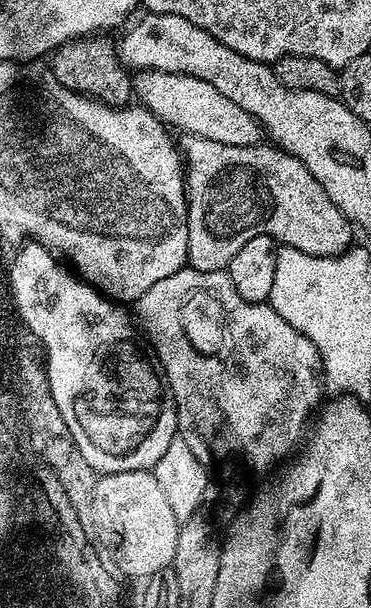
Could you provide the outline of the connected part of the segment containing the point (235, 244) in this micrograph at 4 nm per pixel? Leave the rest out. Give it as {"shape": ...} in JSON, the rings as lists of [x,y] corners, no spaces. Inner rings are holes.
{"shape":[[[188,139],[181,151],[185,157],[185,183],[187,186],[187,229],[189,246],[187,264],[201,272],[221,272],[249,242],[258,236],[273,238],[280,245],[296,248],[310,256],[342,256],[352,247],[350,220],[333,206],[329,194],[321,190],[321,182],[305,170],[305,166],[291,153],[275,146],[238,148],[221,142]]]}

